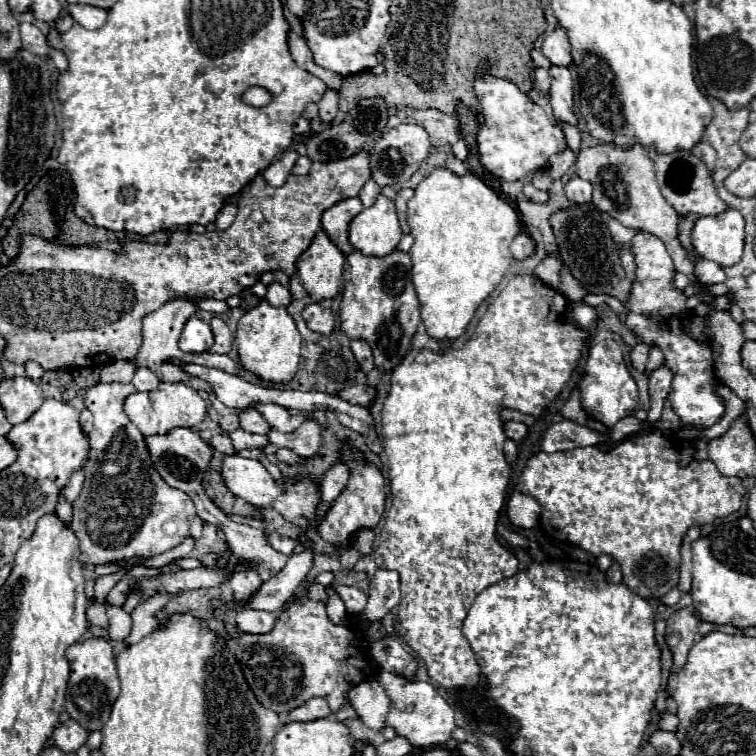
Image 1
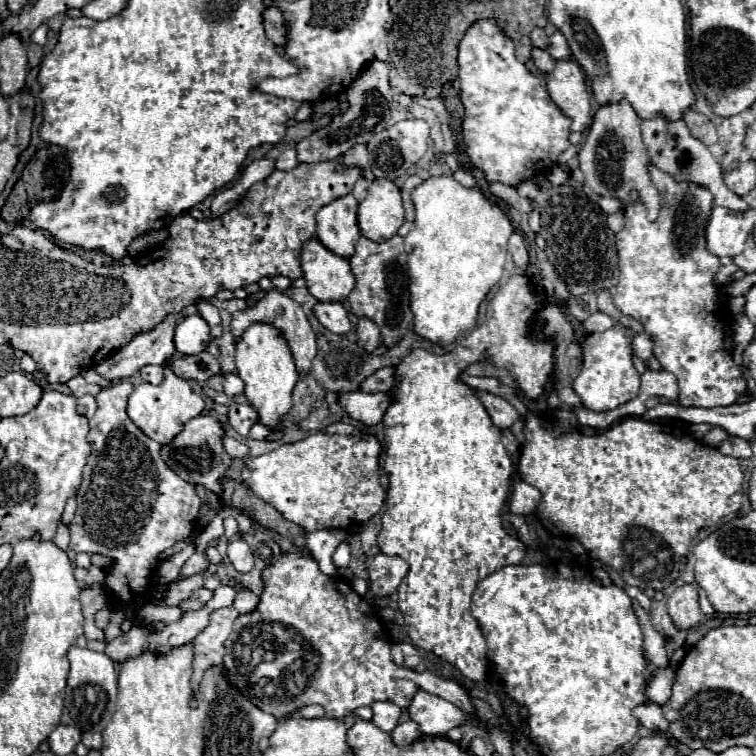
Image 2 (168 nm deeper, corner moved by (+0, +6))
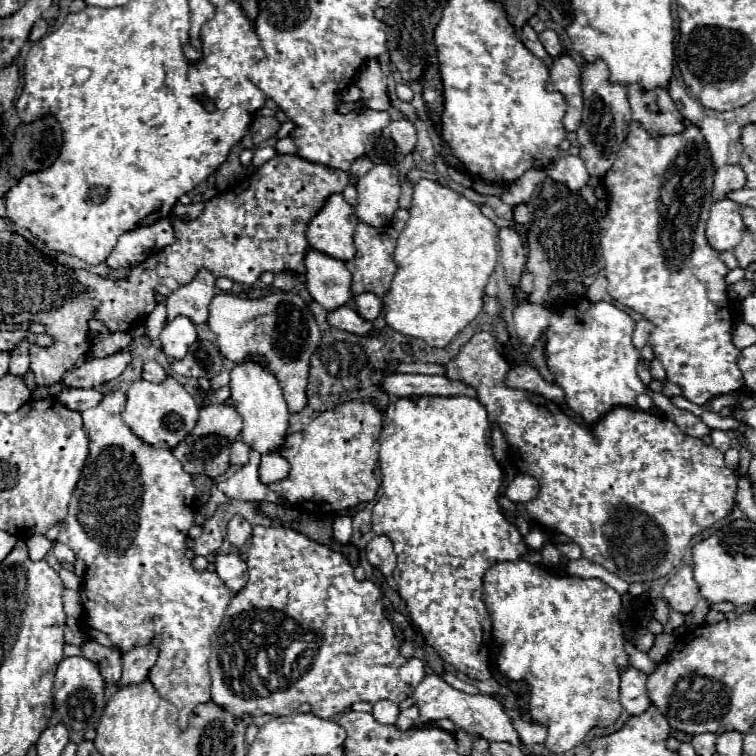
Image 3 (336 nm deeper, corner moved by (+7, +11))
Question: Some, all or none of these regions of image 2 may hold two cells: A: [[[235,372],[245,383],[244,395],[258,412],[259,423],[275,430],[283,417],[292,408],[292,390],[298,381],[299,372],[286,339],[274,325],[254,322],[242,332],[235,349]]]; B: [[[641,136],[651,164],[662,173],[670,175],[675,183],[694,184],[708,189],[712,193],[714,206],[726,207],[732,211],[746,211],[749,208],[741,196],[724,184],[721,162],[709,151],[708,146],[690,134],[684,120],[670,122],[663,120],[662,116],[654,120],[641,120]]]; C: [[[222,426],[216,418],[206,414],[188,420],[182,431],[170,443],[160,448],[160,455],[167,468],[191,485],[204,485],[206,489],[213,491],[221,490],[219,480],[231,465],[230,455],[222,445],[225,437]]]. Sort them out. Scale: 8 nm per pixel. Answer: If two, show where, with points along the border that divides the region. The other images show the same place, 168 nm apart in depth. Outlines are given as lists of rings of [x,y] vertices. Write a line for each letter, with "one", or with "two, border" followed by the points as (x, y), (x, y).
A: one
B: one
C: one

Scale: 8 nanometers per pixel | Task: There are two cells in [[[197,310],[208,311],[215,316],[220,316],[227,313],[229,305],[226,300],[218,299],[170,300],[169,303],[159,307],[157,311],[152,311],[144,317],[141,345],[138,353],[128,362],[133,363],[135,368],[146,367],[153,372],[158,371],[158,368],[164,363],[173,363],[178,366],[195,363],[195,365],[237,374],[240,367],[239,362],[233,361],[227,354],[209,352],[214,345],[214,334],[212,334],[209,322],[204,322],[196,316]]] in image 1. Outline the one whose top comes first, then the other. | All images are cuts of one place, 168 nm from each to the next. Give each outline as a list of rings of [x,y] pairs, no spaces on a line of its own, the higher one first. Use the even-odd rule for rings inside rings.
[[[218,299],[170,300],[169,303],[159,307],[157,311],[152,311],[149,315],[144,317],[141,345],[138,348],[138,353],[136,353],[132,359],[129,359],[128,362],[133,363],[135,368],[146,367],[153,372],[158,371],[158,368],[164,363],[173,363],[178,366],[195,363],[195,365],[211,367],[213,369],[226,371],[226,373],[237,374],[240,367],[239,362],[233,361],[227,354],[211,352],[205,354],[192,354],[186,353],[180,349],[179,338],[184,324],[190,317],[197,314],[197,310],[208,311],[215,314],[215,316],[220,316],[223,313],[227,313],[229,305],[226,303],[226,300]]]
[[[196,315],[190,317],[180,334],[180,349],[186,353],[205,354],[209,353],[212,345],[214,345],[214,334],[209,322],[202,321]]]

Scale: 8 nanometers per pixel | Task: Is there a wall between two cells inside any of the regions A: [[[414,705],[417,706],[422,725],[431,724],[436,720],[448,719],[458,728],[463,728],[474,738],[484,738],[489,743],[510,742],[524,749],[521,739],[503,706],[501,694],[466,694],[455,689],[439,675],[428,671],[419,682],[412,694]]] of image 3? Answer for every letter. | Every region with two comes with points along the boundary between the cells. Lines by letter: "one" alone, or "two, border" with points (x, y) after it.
A: one

